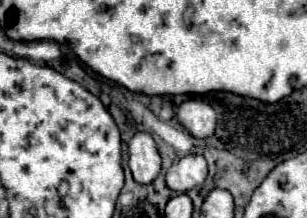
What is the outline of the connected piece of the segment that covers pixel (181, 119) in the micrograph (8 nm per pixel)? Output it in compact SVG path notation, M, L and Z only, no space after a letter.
M200 99L184 101L176 111L176 119L190 135L198 139L206 139L214 135L216 111L206 101L200 101Z

